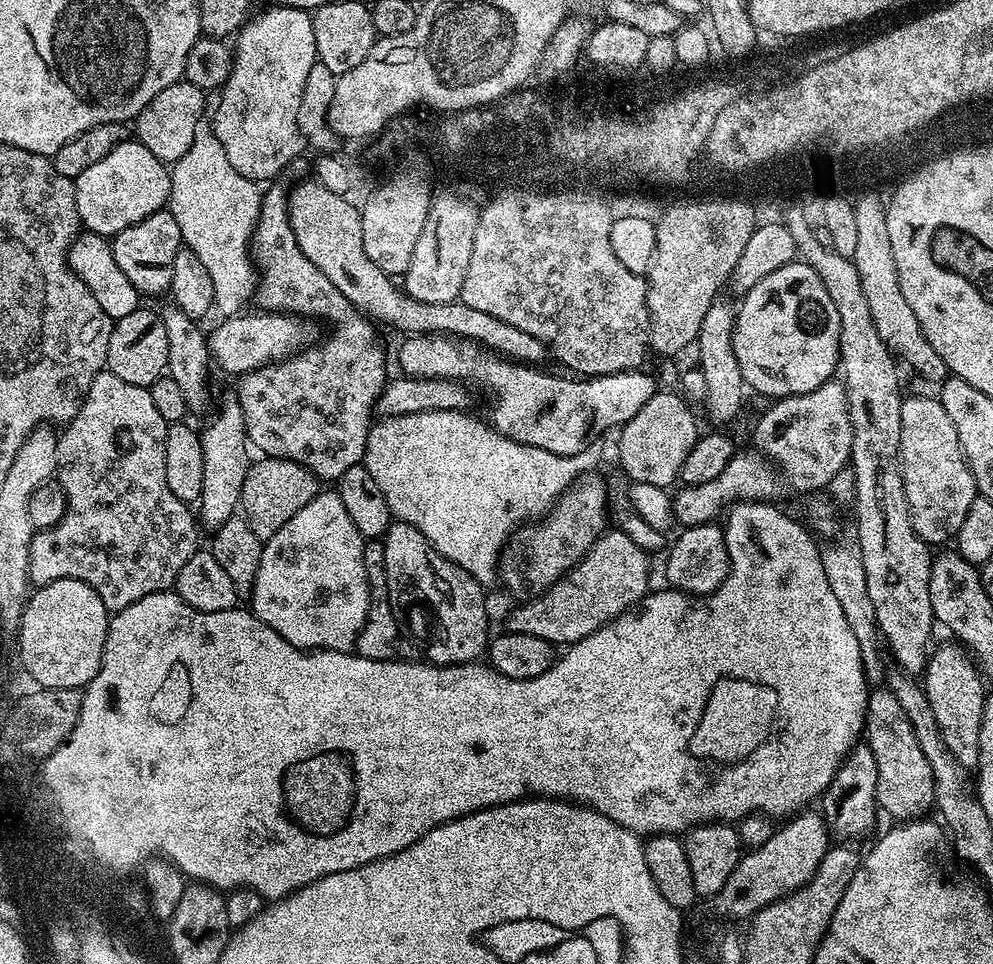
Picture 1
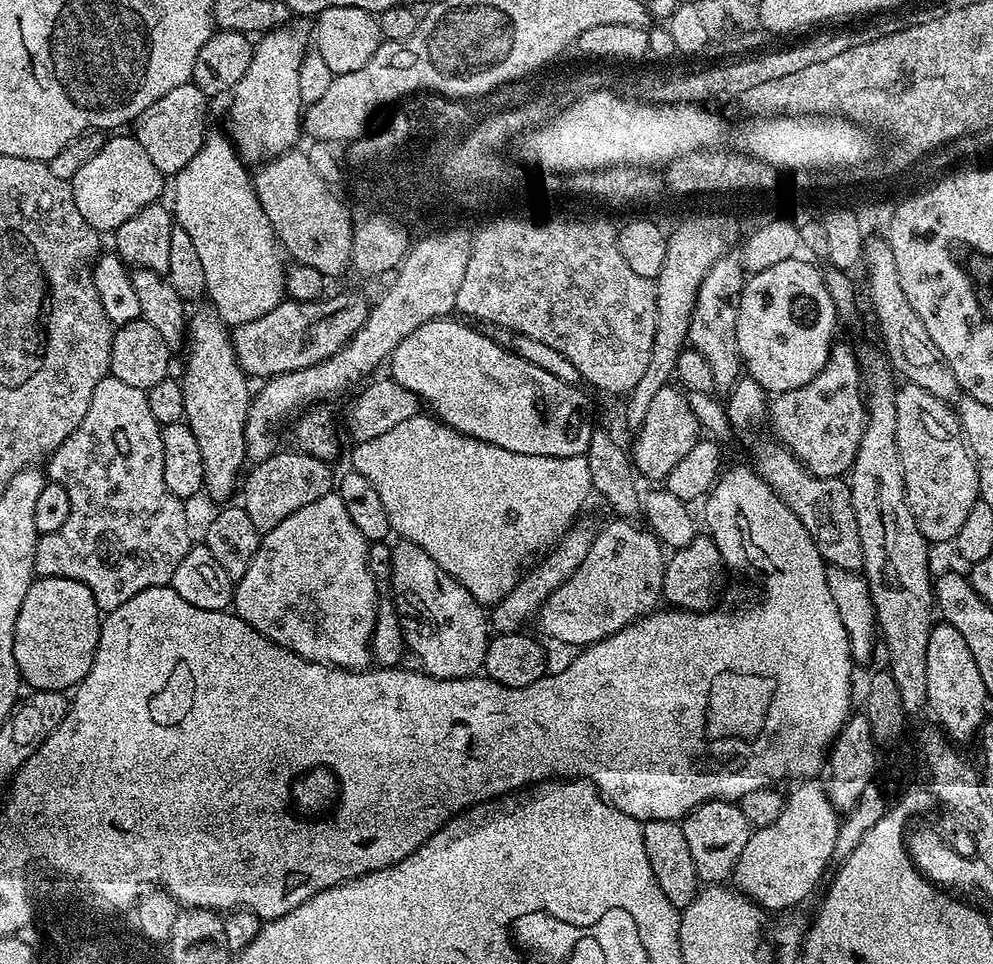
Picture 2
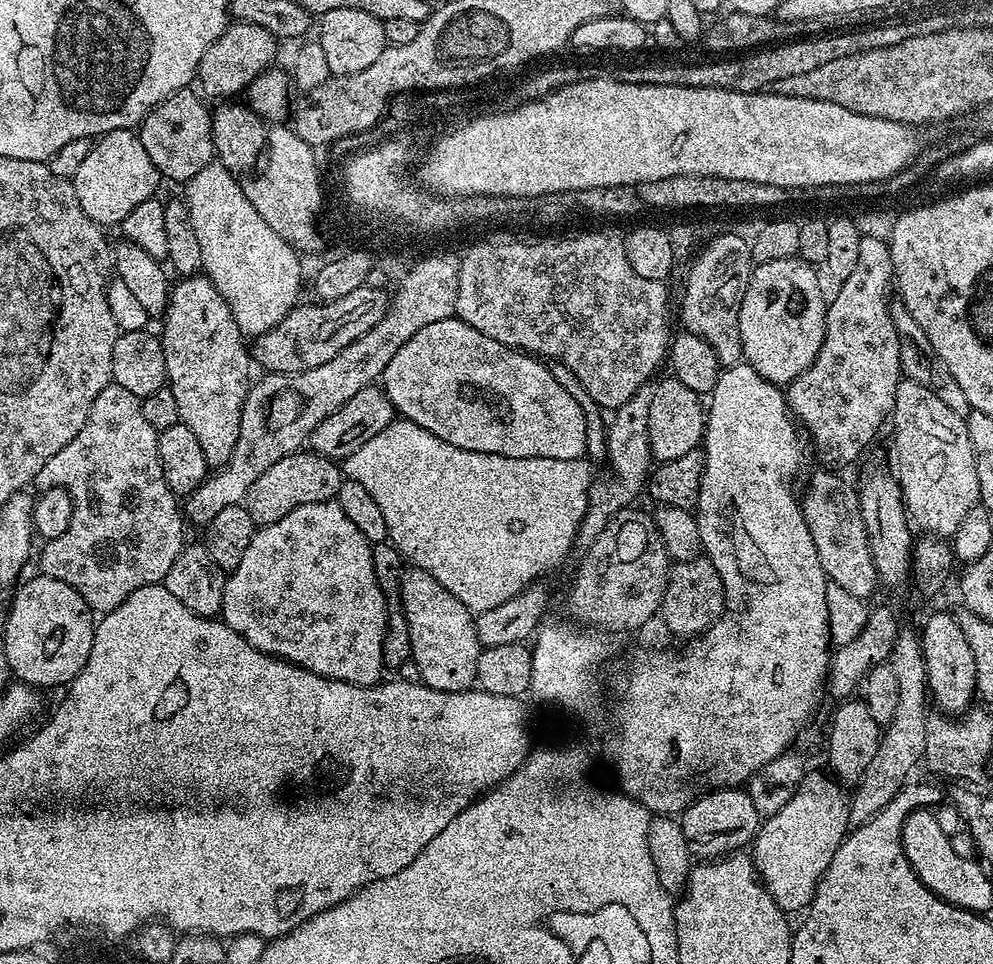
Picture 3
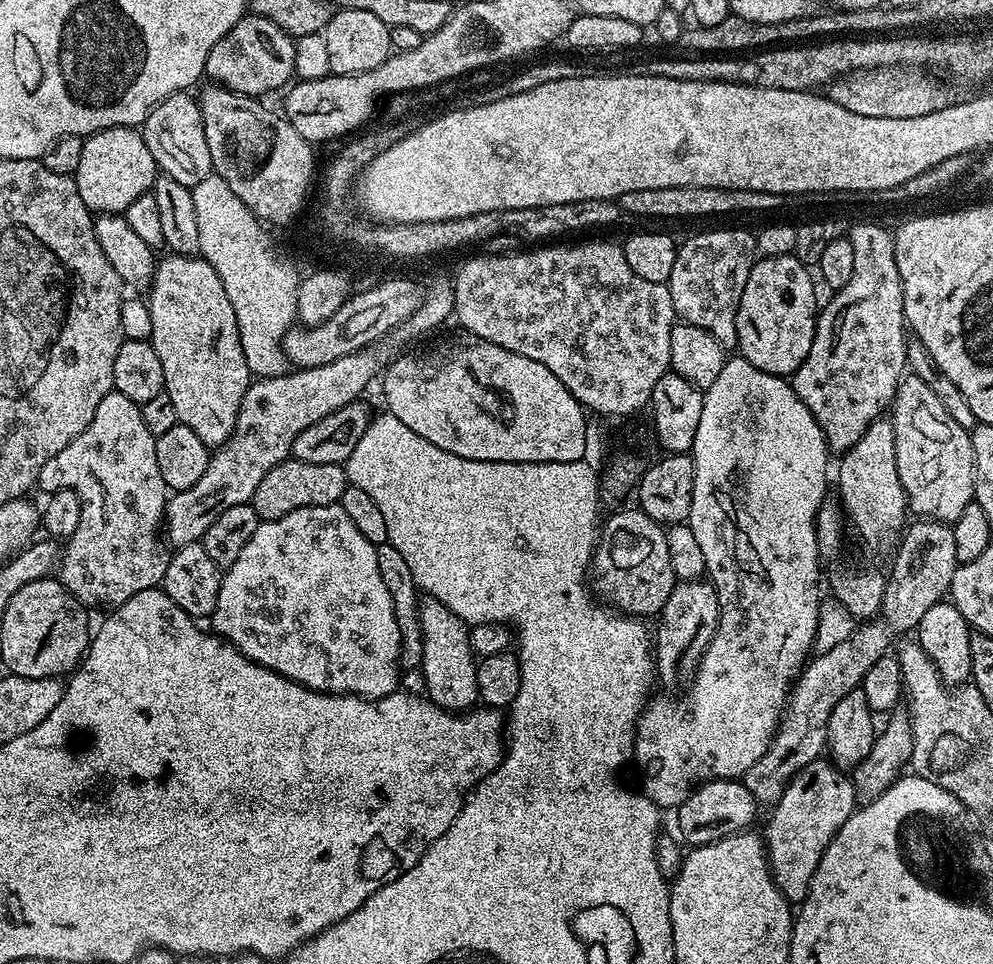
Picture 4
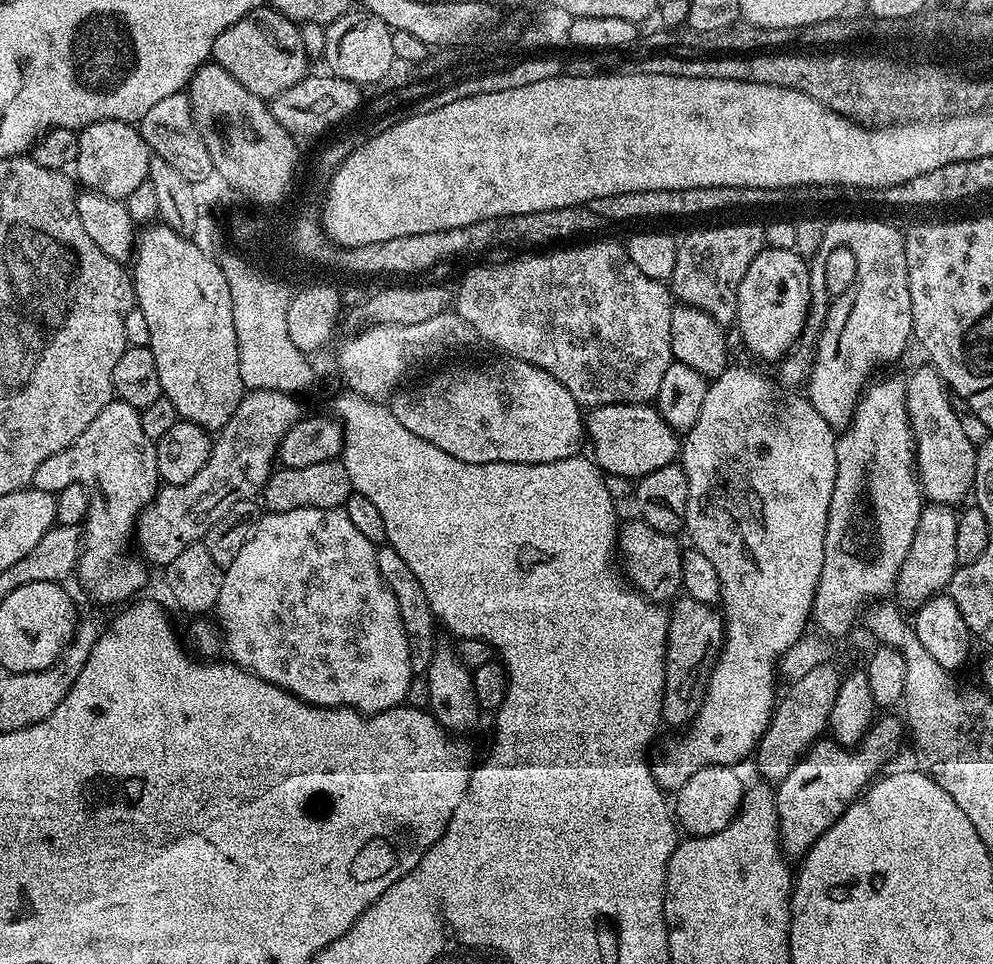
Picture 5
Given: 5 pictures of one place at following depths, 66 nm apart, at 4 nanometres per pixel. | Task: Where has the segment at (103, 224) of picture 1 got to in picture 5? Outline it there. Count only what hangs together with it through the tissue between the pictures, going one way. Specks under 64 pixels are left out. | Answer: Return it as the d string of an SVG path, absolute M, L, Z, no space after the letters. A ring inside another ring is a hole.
M103 120L86 126L80 132L78 158L74 165L74 176L90 192L99 192L115 200L124 200L134 189L148 179L148 167L153 153L142 138L139 127L126 120Z

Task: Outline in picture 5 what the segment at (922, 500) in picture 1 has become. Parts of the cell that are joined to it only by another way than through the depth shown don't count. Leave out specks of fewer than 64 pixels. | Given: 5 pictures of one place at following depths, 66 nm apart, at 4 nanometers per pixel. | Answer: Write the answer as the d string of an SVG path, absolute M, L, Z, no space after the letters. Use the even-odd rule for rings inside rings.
M924 362L921 368L906 376L904 389L912 438L916 442L916 474L921 493L931 503L956 506L967 492L969 495L973 491L977 445L966 438L960 421L961 413L952 409L953 397L931 363Z

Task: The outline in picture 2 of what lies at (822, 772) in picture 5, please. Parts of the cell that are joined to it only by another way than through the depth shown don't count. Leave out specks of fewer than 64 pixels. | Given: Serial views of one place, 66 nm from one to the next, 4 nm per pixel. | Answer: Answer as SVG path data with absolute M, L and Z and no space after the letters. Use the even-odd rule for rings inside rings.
M820 782L799 783L794 792L787 793L785 806L778 814L778 818L753 831L750 842L746 842L736 868L732 871L730 880L736 891L743 892L748 899L760 905L765 913L784 912L787 908L798 907L819 886L828 863L833 863L841 817L835 806L829 802L825 785L816 783Z

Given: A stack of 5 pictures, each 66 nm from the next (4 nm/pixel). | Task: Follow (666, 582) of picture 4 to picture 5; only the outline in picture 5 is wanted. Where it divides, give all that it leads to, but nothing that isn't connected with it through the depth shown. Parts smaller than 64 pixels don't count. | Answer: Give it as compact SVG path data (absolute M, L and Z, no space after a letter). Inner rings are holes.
M633 518L628 525L618 532L618 552L624 555L622 572L637 592L641 592L647 600L672 602L681 595L682 582L682 547L675 535L654 530L644 520Z

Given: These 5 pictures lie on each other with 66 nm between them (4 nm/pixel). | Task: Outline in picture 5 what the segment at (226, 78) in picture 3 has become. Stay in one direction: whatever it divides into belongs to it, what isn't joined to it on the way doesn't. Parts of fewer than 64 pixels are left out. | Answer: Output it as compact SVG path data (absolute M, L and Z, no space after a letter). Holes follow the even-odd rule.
M271 6L256 8L234 22L234 26L222 30L222 34L218 34L218 42L214 42L212 47L211 59L222 66L226 74L242 82L250 94L265 102L290 90L290 86L302 82L310 72L310 58L306 54L306 46L302 46L300 25Z

